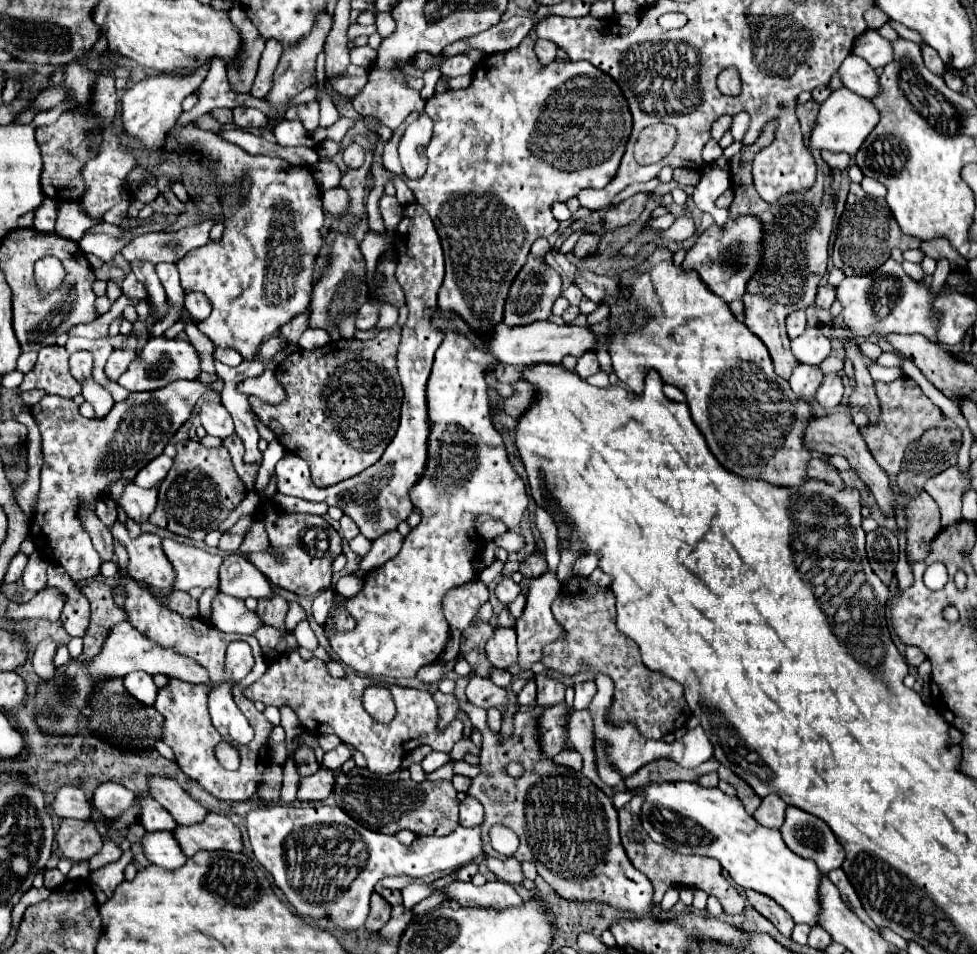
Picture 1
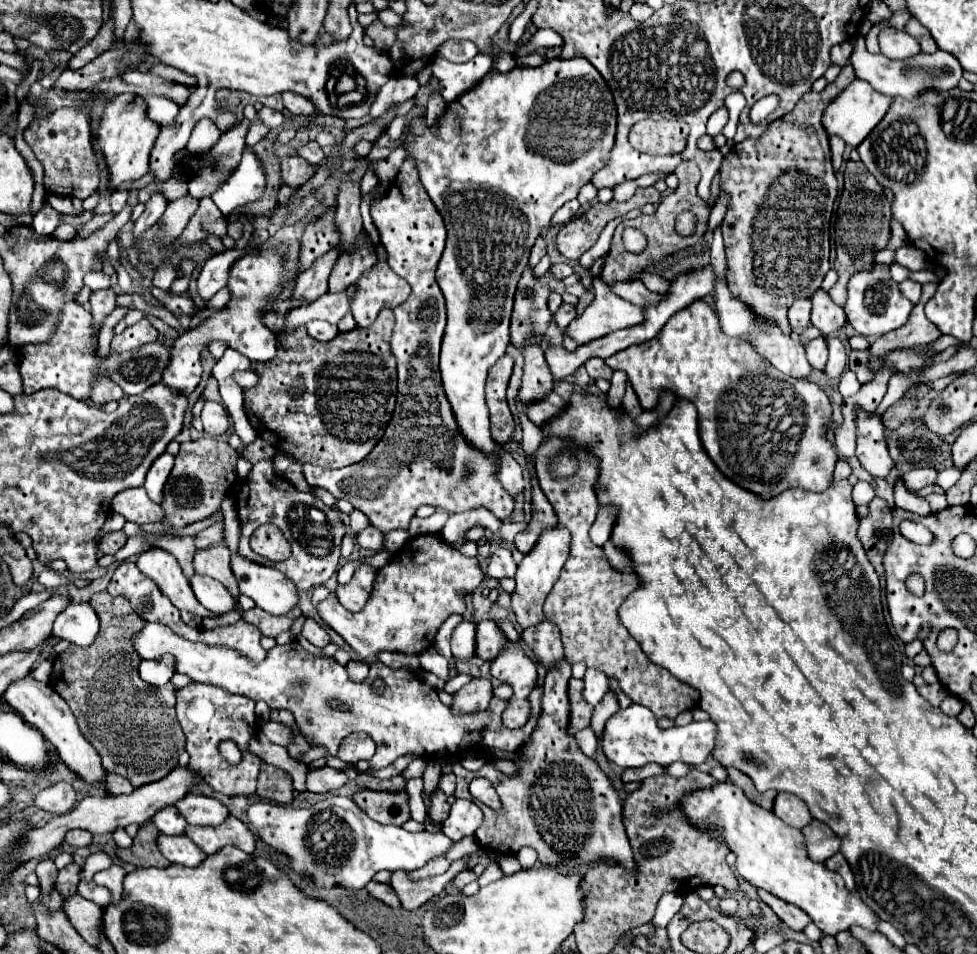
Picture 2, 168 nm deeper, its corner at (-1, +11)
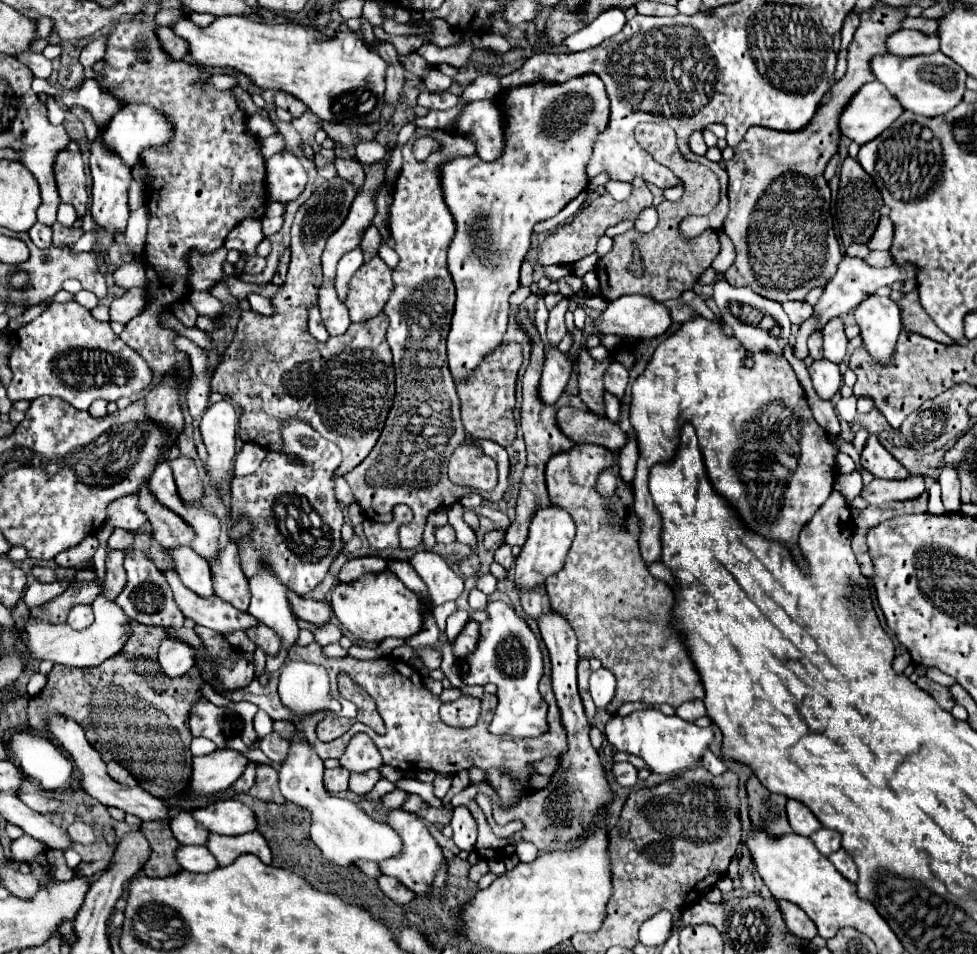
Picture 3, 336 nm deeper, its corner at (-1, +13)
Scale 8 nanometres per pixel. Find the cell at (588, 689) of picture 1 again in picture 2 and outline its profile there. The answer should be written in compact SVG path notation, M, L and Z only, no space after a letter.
M588 668L586 674L584 674L584 690L582 690L582 696L588 704L598 704L602 700L602 696L610 690L608 686L608 678L604 676L604 672L598 672L598 670L592 670Z

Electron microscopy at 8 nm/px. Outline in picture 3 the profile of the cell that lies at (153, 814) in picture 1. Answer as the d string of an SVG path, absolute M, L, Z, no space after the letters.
M178 812L172 822L170 822L170 828L174 832L174 838L180 842L180 844L196 844L196 846L204 846L206 840L208 840L208 830L198 824L194 820L194 816L190 812Z

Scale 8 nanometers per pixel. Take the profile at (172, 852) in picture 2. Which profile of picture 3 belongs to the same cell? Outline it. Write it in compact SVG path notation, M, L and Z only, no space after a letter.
M180 846L176 858L188 872L212 872L218 866L216 858L206 846Z

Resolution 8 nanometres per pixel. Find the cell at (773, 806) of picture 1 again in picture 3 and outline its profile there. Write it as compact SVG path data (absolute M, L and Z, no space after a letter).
M788 800L786 812L788 812L790 826L796 830L796 834L810 836L812 832L822 828L822 824L816 820L816 816L802 802L798 802L798 800Z

